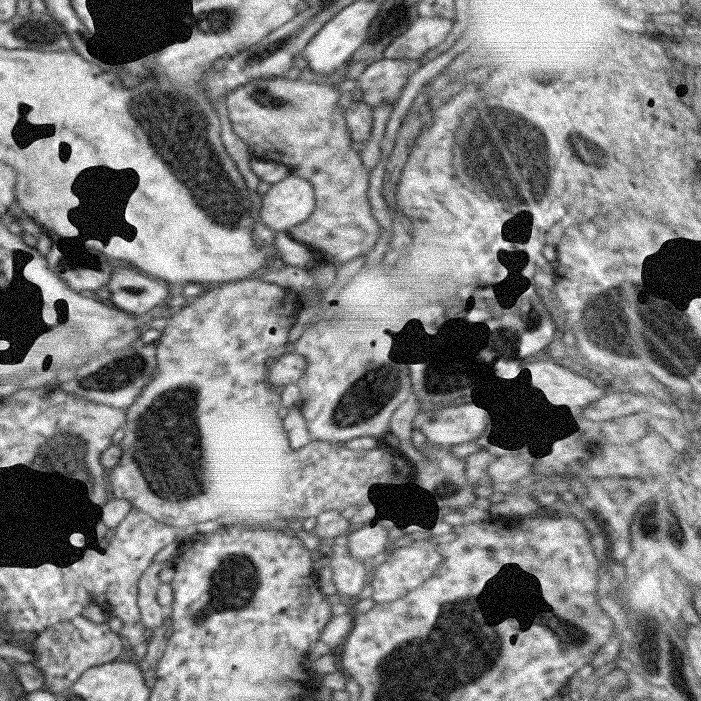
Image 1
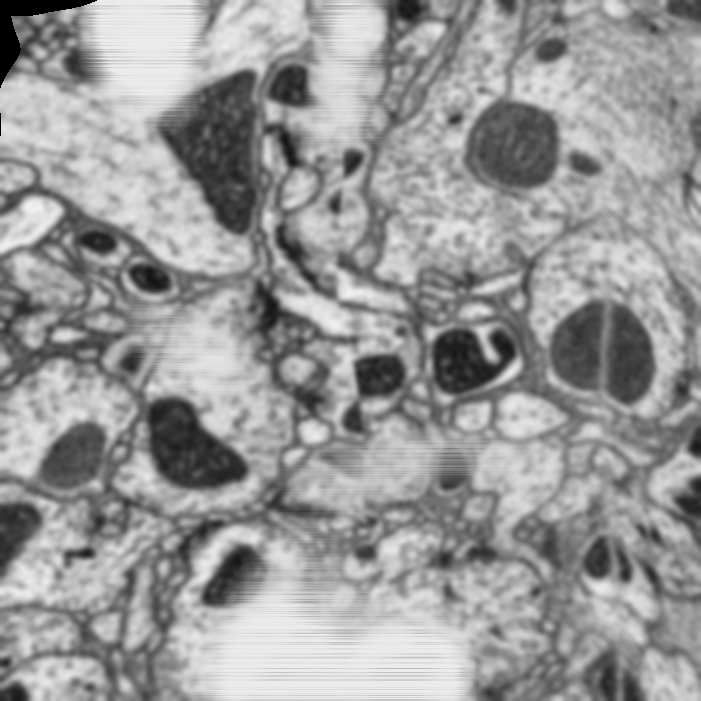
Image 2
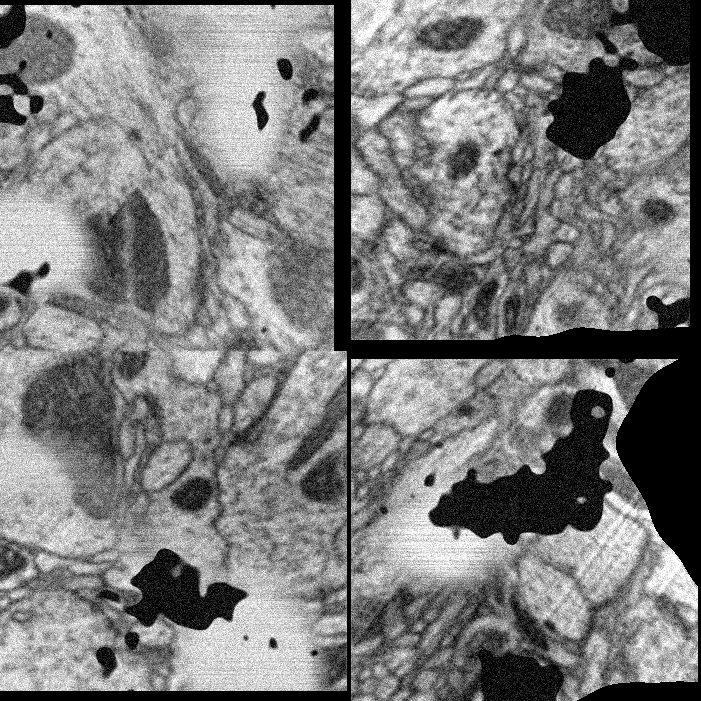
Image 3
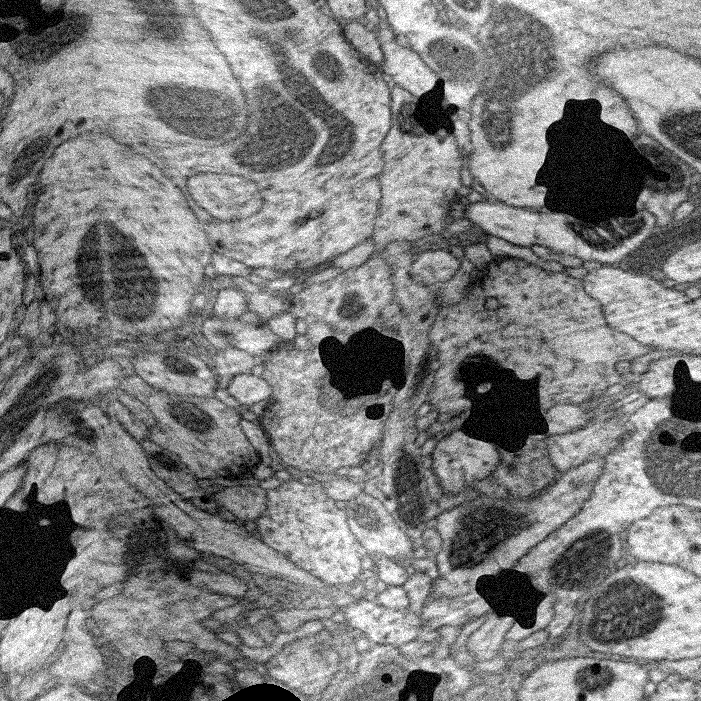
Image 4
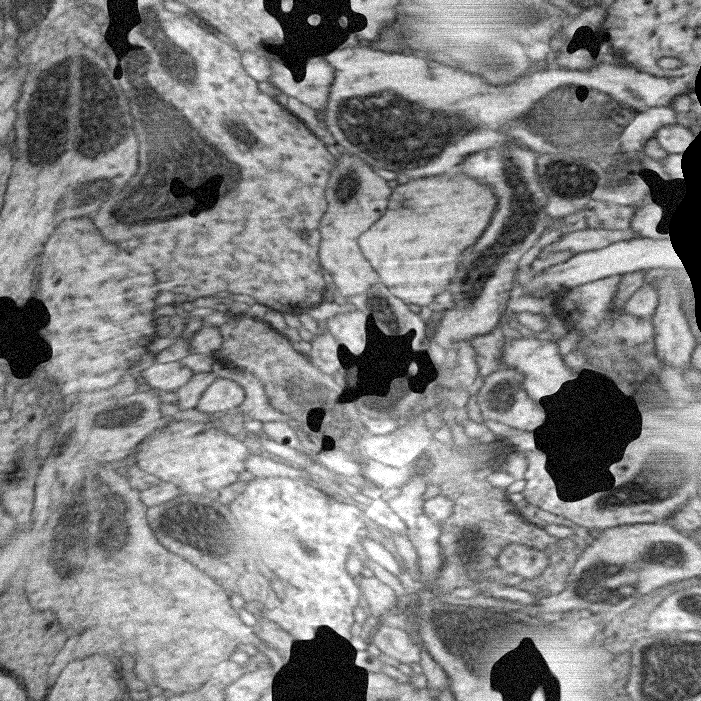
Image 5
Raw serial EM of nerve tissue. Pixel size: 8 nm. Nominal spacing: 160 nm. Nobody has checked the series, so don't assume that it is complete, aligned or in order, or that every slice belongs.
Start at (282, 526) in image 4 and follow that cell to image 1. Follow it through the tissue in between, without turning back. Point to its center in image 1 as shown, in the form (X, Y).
(401, 573)

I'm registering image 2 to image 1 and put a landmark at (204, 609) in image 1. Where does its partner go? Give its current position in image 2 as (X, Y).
(203, 601)

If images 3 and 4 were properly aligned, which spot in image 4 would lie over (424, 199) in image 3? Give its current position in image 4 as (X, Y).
(524, 542)

